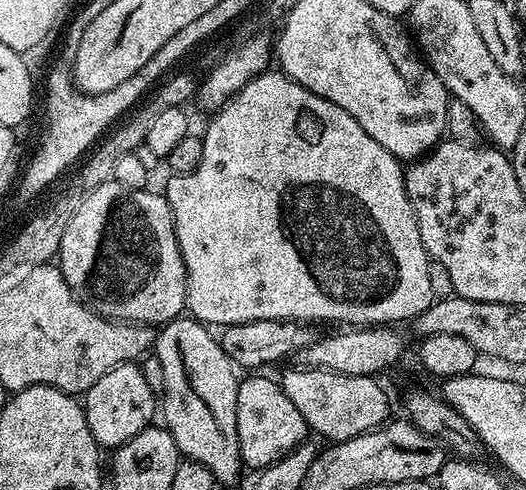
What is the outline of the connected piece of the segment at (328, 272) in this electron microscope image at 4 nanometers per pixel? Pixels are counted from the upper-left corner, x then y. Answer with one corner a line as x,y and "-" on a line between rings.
265,71
258,77
253,77
251,81
246,83
246,87
242,87
237,93
229,99
219,111
211,114
212,122
208,125
208,130
202,133
204,146
202,147
201,162
193,173
181,173
179,175
169,176
168,189
166,188
166,196
168,206
172,212
174,219
174,231
178,239
178,247
180,254
184,260
186,267
186,275
188,276
188,304
187,312
196,320
204,322
209,327
223,327
225,325
237,325
238,323
250,323
251,321
261,321
262,319
274,319
275,321
302,321
305,323
317,323
316,321
348,321
349,326
364,327
369,323
400,323
396,321
411,322
422,311
426,311
431,307
434,300
432,294
432,273
428,270
430,266
430,258
426,247
422,243
422,235
418,231
418,219
414,207
410,207
410,199
406,195
406,187
404,186
404,169
401,162
390,151
386,151
386,147
382,147
382,143
377,141
360,126
360,124
350,116
346,111
342,111
342,107
338,107
334,103
330,103
324,97
314,95
306,87
302,87
297,81
287,77
283,71

